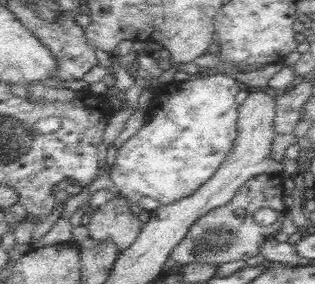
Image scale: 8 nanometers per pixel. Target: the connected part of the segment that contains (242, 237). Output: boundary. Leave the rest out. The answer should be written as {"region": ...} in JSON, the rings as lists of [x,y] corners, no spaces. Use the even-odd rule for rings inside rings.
{"region":[[[277,173],[258,174],[250,178],[235,193],[229,204],[220,206],[198,218],[181,239],[181,242],[170,252],[170,259],[177,265],[213,264],[221,266],[227,262],[245,262],[260,253],[260,244],[281,230],[281,224],[287,212],[283,204],[283,179]],[[270,207],[277,212],[277,220],[270,225],[255,223],[253,214],[256,210]]]}

